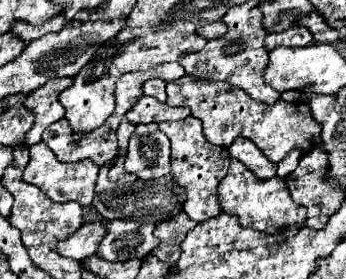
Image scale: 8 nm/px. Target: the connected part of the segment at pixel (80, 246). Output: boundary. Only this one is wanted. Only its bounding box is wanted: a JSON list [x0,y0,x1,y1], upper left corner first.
[57,221,107,259]

